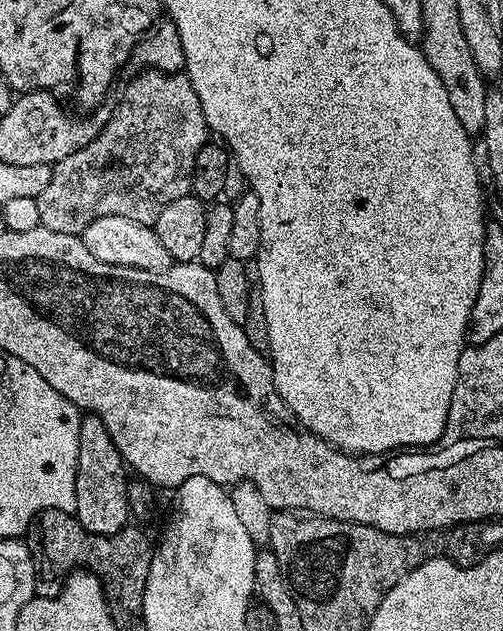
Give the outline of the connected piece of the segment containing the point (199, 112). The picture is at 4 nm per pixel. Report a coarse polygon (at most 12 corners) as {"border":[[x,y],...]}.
{"border":[[142,77],[52,166],[40,228],[153,225],[210,137],[180,78]]}

